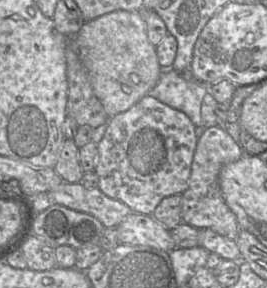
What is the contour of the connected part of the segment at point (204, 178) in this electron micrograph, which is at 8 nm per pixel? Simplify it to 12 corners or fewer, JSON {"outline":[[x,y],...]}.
{"outline":[[219,126],[198,127],[182,223],[236,241],[219,184],[245,153]]}

